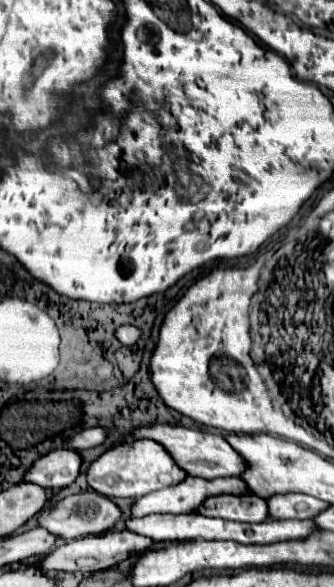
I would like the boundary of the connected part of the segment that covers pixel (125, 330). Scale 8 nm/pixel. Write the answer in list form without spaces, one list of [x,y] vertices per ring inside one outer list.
[[[120,326],[120,328],[116,330],[116,336],[118,336],[118,340],[120,340],[122,344],[134,346],[134,344],[138,344],[138,340],[142,338],[142,330],[136,328],[136,326]]]

